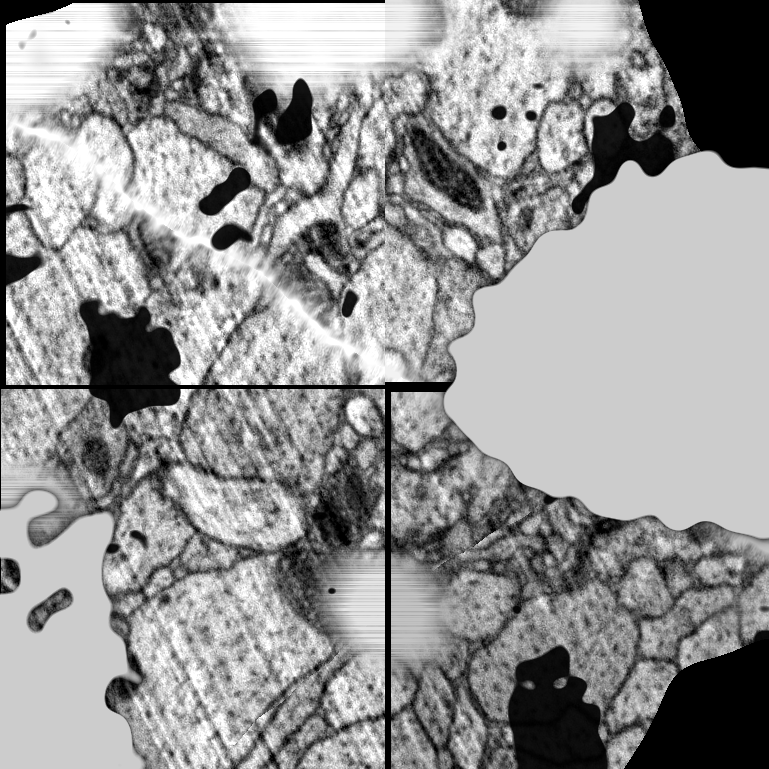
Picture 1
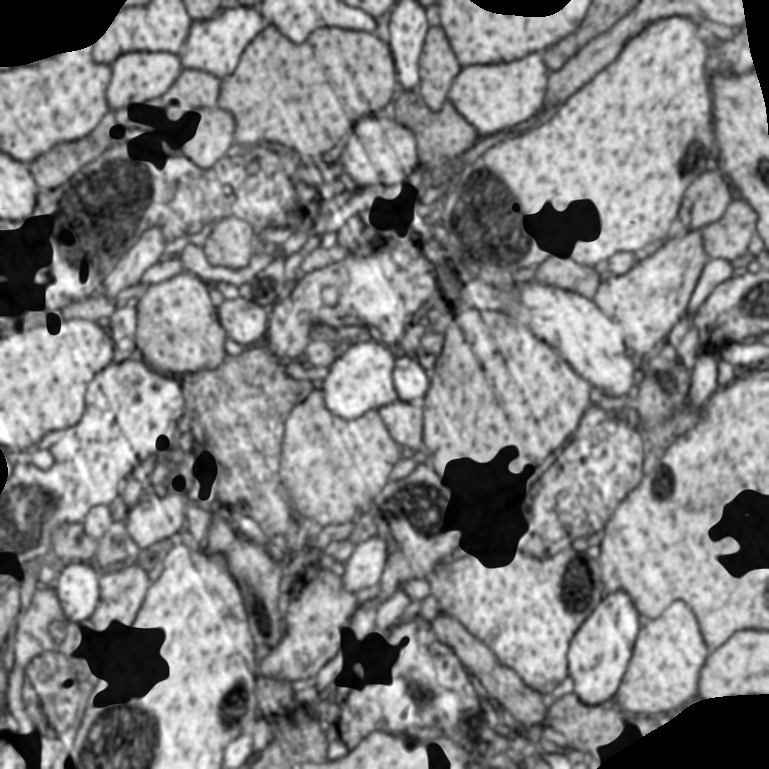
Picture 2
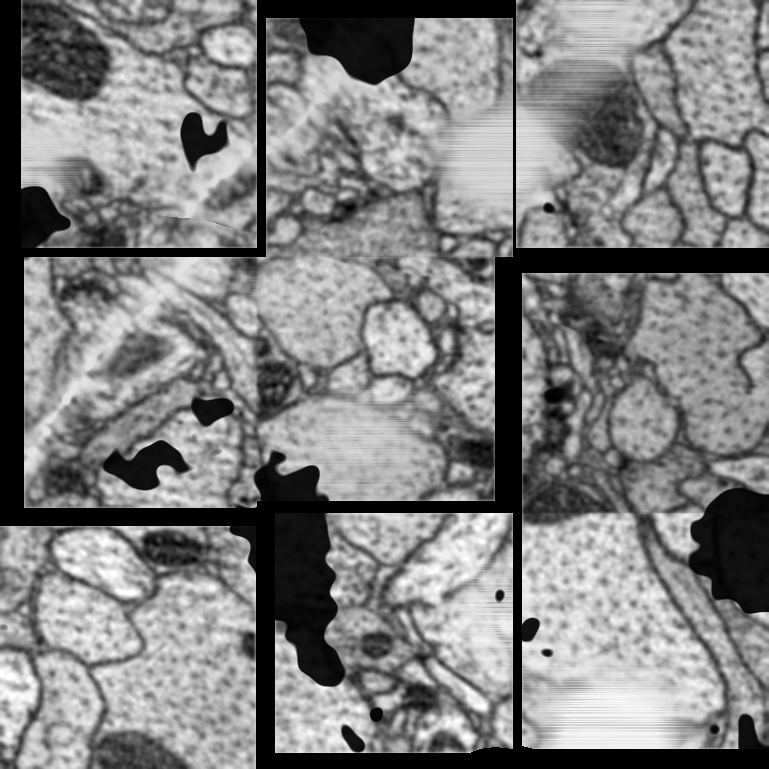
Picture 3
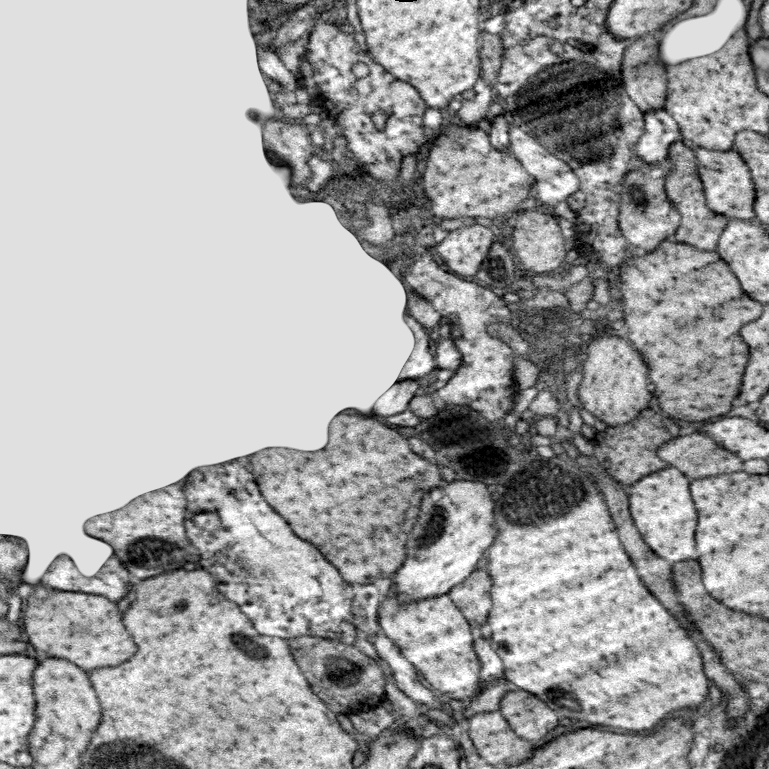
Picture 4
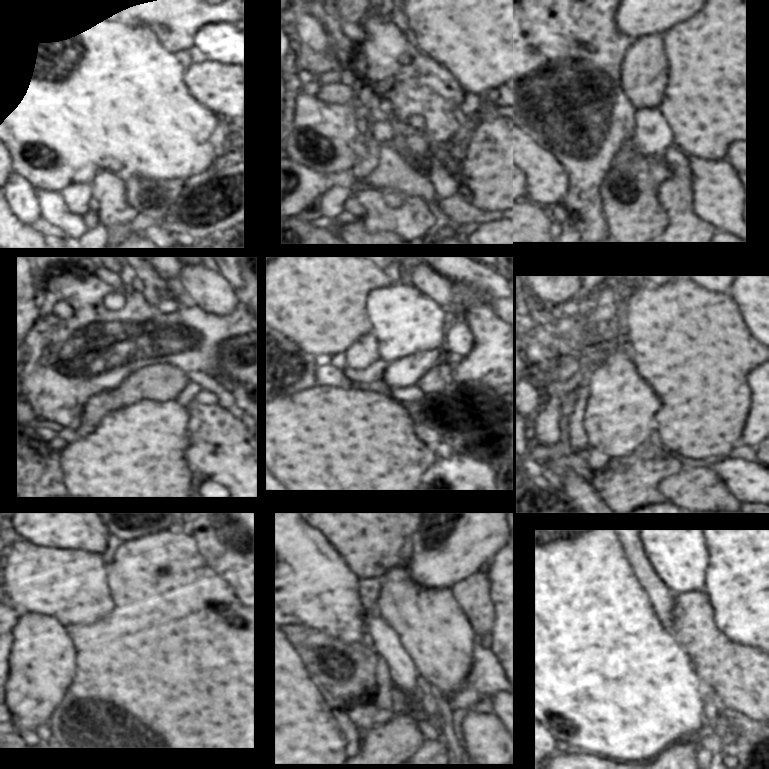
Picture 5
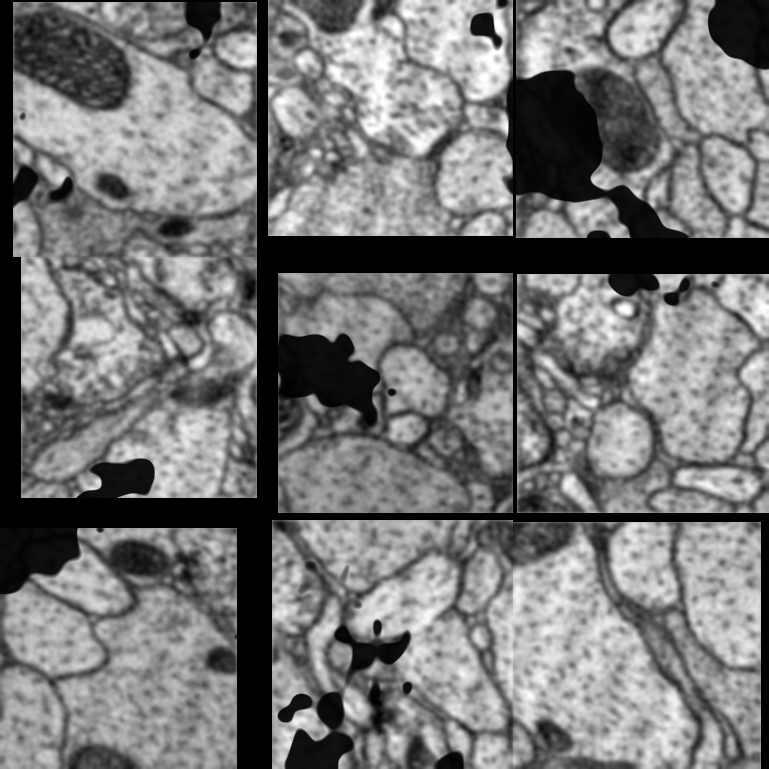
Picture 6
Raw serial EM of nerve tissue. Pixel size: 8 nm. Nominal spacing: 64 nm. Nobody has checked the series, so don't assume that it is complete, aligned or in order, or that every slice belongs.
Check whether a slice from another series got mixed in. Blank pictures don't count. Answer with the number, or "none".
none

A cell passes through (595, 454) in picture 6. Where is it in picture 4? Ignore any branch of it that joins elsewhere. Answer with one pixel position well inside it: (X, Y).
(613, 385)

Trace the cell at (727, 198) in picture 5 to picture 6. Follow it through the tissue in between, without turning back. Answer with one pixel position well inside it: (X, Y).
(727, 170)

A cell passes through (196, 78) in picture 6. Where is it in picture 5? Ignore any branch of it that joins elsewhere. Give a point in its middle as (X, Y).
(221, 87)

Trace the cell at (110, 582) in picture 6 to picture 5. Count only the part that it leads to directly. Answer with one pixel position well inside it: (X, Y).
(50, 520)

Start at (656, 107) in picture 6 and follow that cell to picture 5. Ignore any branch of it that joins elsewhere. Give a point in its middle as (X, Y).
(644, 70)

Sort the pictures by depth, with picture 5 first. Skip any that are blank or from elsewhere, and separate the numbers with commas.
5, 4, 1, 3, 2, 6

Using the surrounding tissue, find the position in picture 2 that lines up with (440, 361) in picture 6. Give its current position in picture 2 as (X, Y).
(340, 357)

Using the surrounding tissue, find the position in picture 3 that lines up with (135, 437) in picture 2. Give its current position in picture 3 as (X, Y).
(374, 136)

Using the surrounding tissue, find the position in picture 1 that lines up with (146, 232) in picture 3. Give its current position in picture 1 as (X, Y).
(396, 85)

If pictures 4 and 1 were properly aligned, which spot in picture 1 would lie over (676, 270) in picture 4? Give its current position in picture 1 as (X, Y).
(611, 628)

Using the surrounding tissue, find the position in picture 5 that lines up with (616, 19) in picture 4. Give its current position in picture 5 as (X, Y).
(616, 21)

